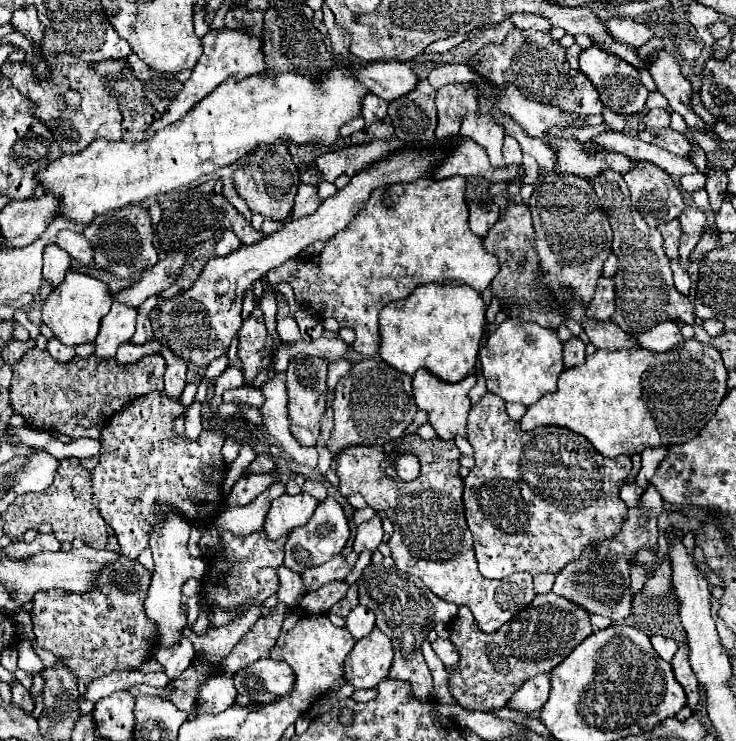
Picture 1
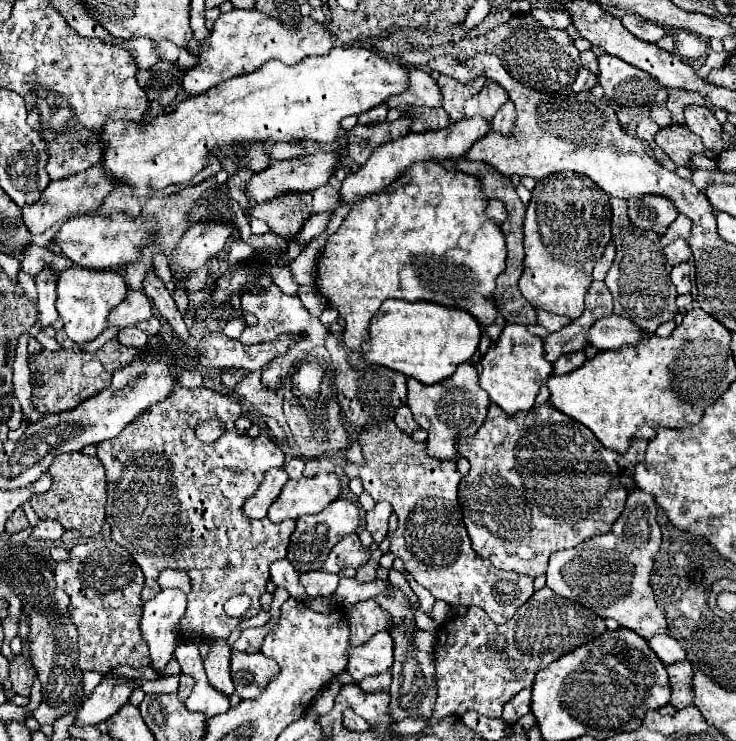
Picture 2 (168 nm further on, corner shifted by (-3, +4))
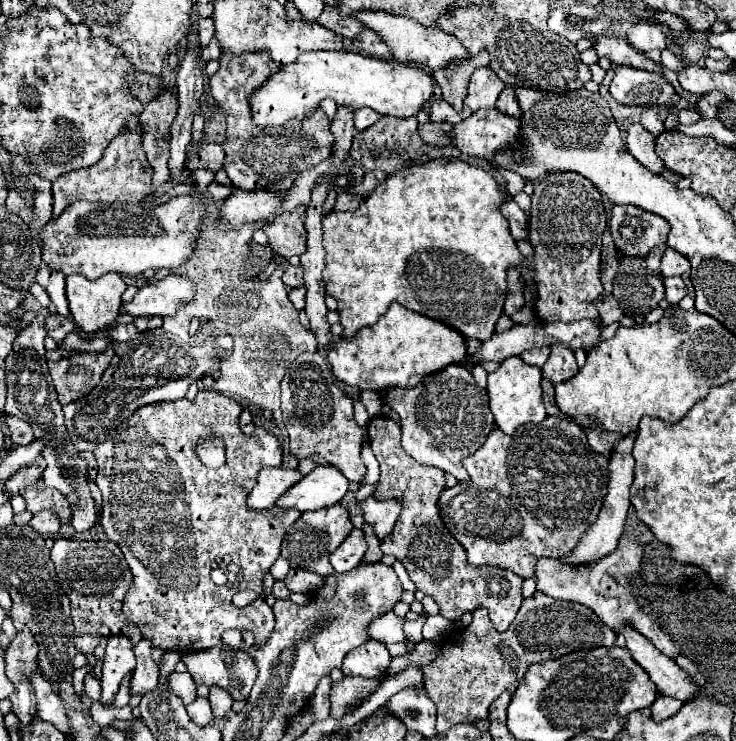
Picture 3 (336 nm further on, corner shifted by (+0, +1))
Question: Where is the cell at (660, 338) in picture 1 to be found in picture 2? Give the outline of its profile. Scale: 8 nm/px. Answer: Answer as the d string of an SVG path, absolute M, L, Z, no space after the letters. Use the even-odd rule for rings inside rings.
M610 315L594 321L590 333L586 333L586 343L598 351L606 351L606 349L618 349L624 343L634 343L646 337L650 335L642 333L636 323L620 315Z

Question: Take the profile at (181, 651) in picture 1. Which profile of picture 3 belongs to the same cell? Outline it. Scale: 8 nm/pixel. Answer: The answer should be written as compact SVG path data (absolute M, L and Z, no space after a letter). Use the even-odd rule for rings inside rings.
M195 698L189 706L187 706L187 714L191 716L191 720L195 720L195 724L209 724L213 722L213 710L207 698Z

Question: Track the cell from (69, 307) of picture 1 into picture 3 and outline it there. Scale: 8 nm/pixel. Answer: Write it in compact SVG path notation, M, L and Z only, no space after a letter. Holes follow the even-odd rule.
M107 274L93 282L83 276L67 276L67 300L69 300L69 310L71 310L71 318L75 326L85 330L87 334L97 332L103 326L109 326L119 316L121 296L125 288L127 284L123 282L119 274Z

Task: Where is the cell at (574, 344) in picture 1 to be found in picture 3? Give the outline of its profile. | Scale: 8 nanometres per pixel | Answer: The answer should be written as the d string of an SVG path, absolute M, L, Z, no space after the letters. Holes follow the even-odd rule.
M561 344L551 346L551 356L542 368L543 378L557 384L573 378L577 374L577 362L569 348L563 348Z

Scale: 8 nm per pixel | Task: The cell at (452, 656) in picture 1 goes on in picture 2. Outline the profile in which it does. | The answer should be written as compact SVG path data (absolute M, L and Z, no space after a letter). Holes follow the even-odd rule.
M418 629L418 631L414 633L412 641L414 641L414 645L416 645L418 649L422 649L422 651L426 651L426 653L434 653L436 637L432 635L432 631L422 631L422 629Z

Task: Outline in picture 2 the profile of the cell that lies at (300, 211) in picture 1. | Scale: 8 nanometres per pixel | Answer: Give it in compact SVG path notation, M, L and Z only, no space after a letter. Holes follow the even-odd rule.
M322 185L316 191L312 191L314 197L314 213L332 211L336 205L340 205L340 191L332 185Z

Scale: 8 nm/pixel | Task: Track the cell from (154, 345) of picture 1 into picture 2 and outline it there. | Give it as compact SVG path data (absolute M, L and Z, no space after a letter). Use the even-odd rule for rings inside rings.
M130 325L130 327L124 327L124 329L120 329L120 333L118 333L118 341L122 343L122 345L126 345L126 347L142 347L142 343L146 343L146 339L148 339L148 335L144 333L144 331L140 331L138 327L134 327L134 325Z

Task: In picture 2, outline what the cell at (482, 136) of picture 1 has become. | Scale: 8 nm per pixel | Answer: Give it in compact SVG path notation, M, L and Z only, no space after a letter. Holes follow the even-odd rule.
M486 81L482 91L476 93L474 97L470 97L466 101L466 117L472 117L472 115L482 115L486 117L488 121L492 121L494 113L502 107L502 103L508 101L508 93L506 89L502 89L498 83L494 81Z

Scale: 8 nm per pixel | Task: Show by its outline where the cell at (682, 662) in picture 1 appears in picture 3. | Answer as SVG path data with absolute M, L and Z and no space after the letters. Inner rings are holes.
M659 694L657 700L655 700L655 704L651 706L651 710L653 710L653 720L655 720L655 722L661 722L661 720L665 720L665 718L671 718L671 714L677 714L681 706L683 706L681 700L669 698L669 696L665 696L665 694Z

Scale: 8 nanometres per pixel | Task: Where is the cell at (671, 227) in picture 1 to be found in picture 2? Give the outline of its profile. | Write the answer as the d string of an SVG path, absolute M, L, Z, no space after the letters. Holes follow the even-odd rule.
M676 239L672 245L668 245L664 249L664 255L672 267L680 265L682 261L692 261L692 251L684 239Z

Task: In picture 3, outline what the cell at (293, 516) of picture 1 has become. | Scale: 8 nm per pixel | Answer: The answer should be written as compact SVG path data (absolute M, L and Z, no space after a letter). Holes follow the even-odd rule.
M317 466L313 472L303 476L295 486L291 486L283 496L279 496L275 506L283 508L283 510L295 508L299 512L319 510L319 508L327 508L327 506L337 504L345 496L347 488L349 488L349 480L339 472L339 468L335 468L335 466Z

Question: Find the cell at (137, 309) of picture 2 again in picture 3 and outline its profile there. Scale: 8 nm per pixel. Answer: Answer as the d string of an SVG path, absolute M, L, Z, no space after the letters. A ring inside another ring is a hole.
M167 276L157 284L145 284L139 294L123 304L125 312L133 318L139 316L173 316L177 306L189 296L195 294L195 286L191 280L181 276Z

